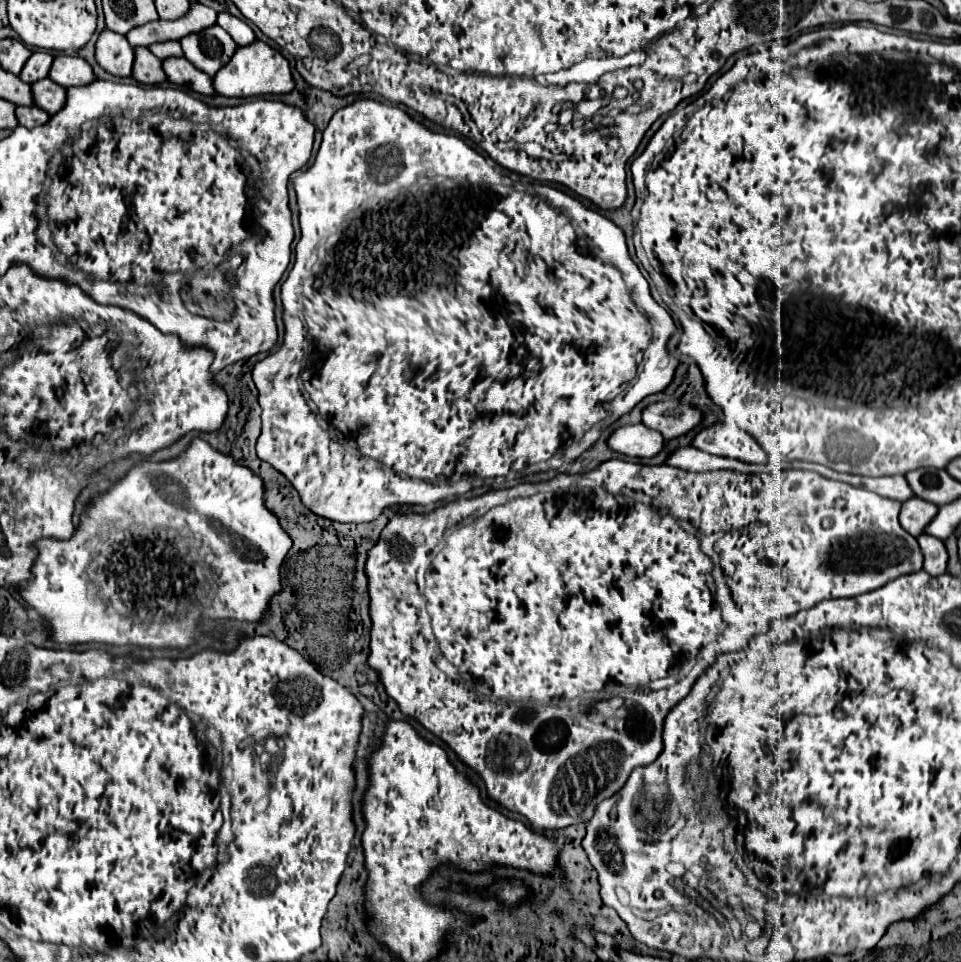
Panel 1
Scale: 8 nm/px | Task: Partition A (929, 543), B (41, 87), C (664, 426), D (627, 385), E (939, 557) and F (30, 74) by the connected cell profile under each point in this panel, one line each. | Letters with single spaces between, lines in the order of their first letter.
A E
B
C
D
F

